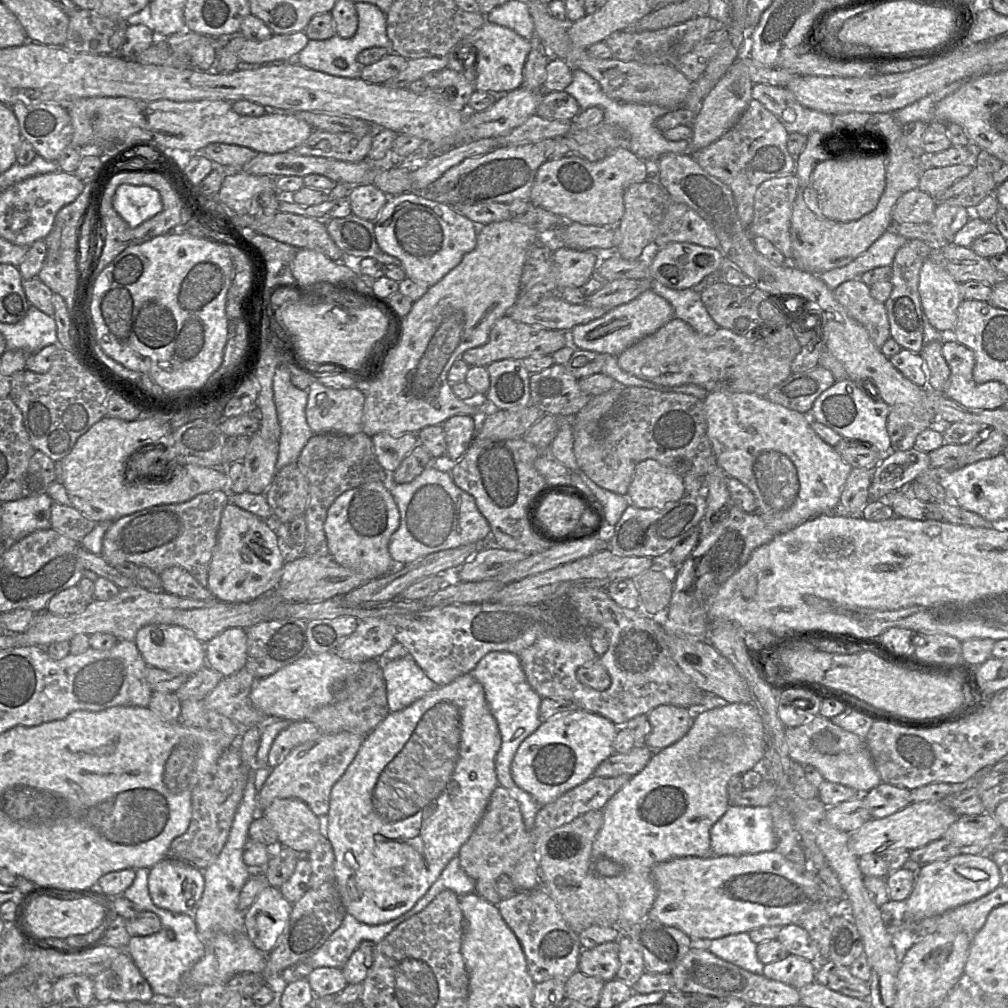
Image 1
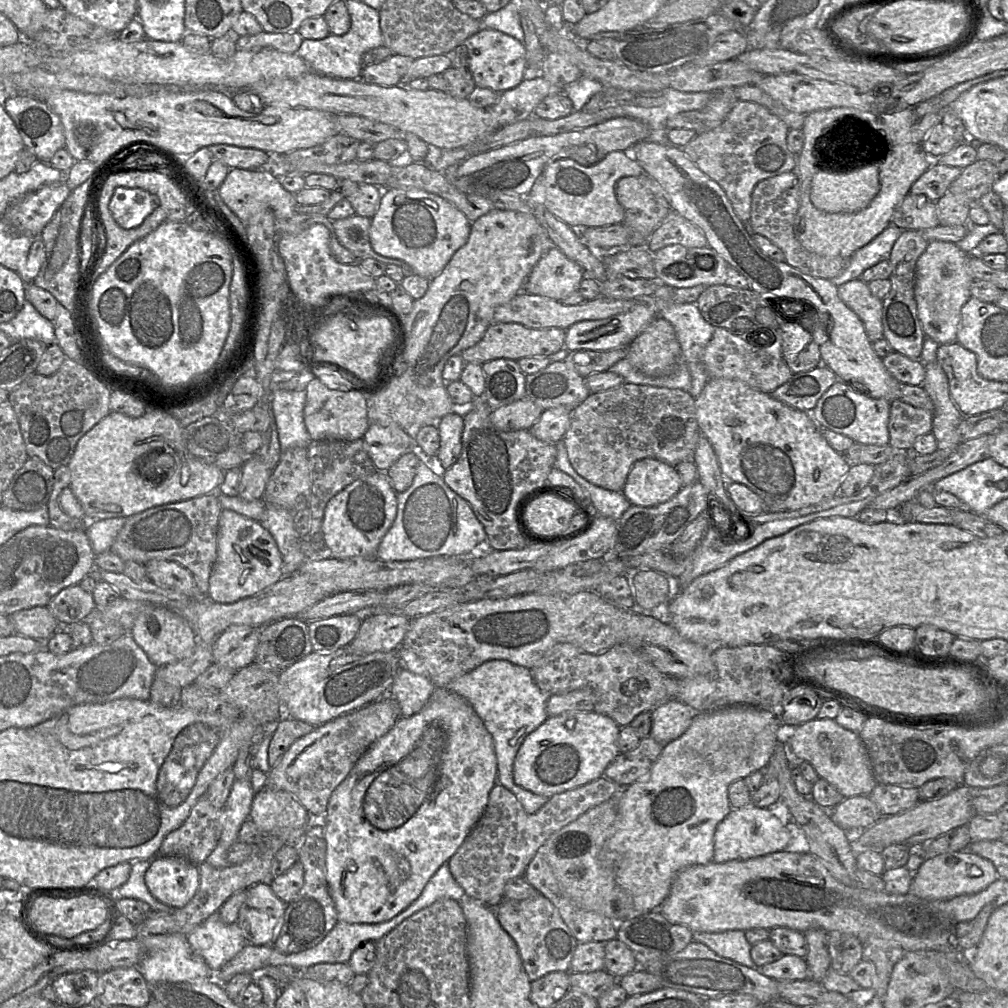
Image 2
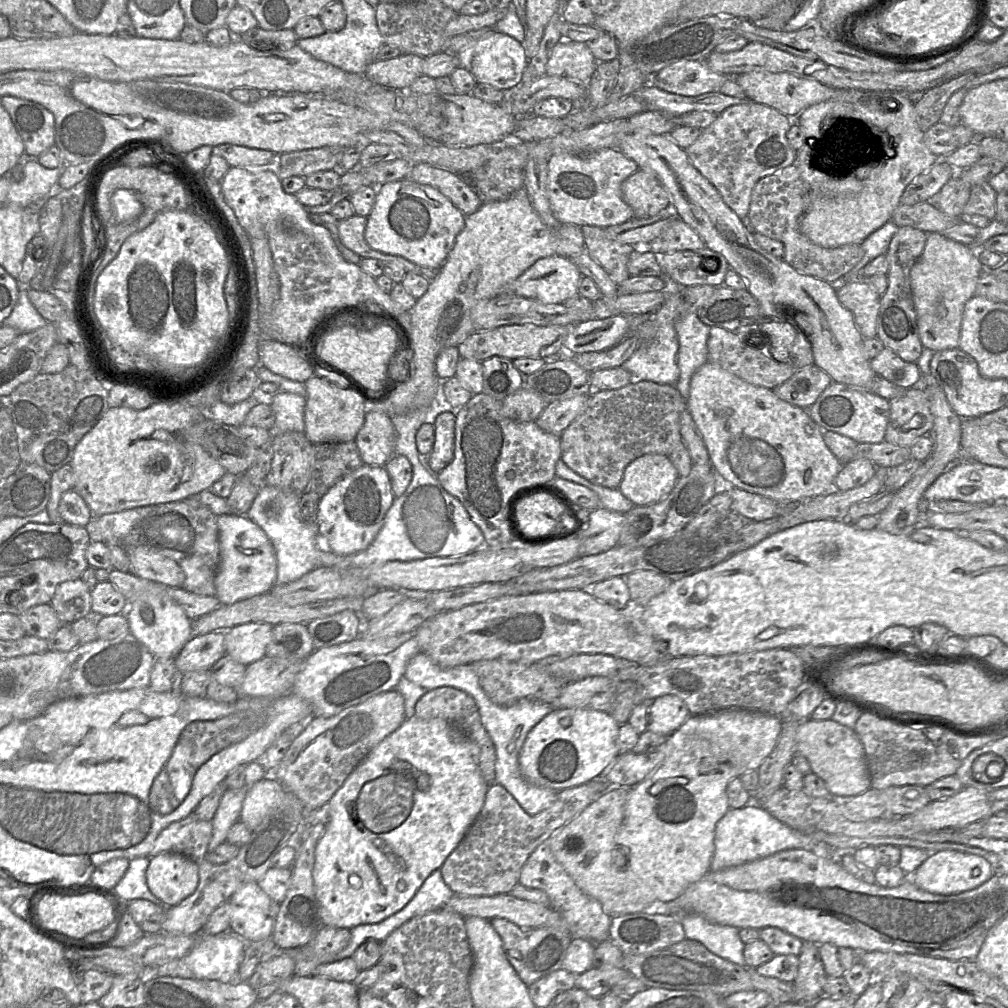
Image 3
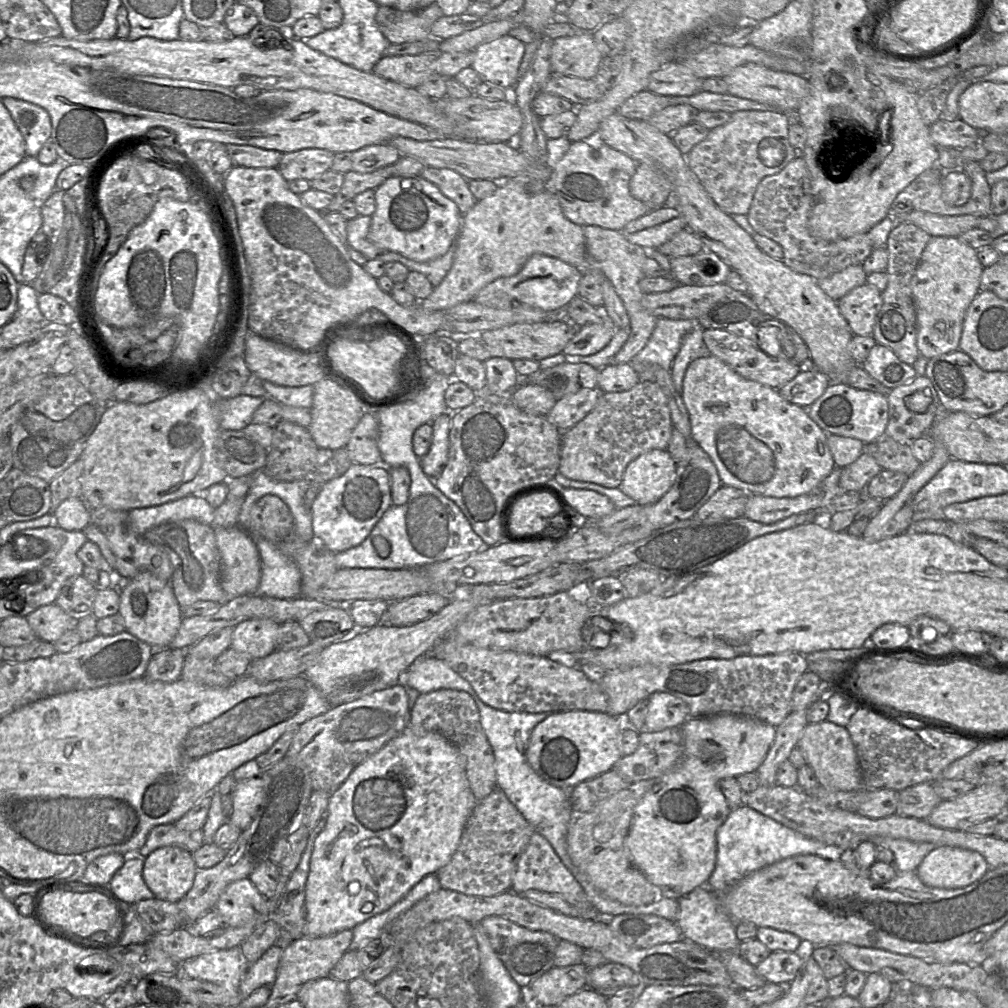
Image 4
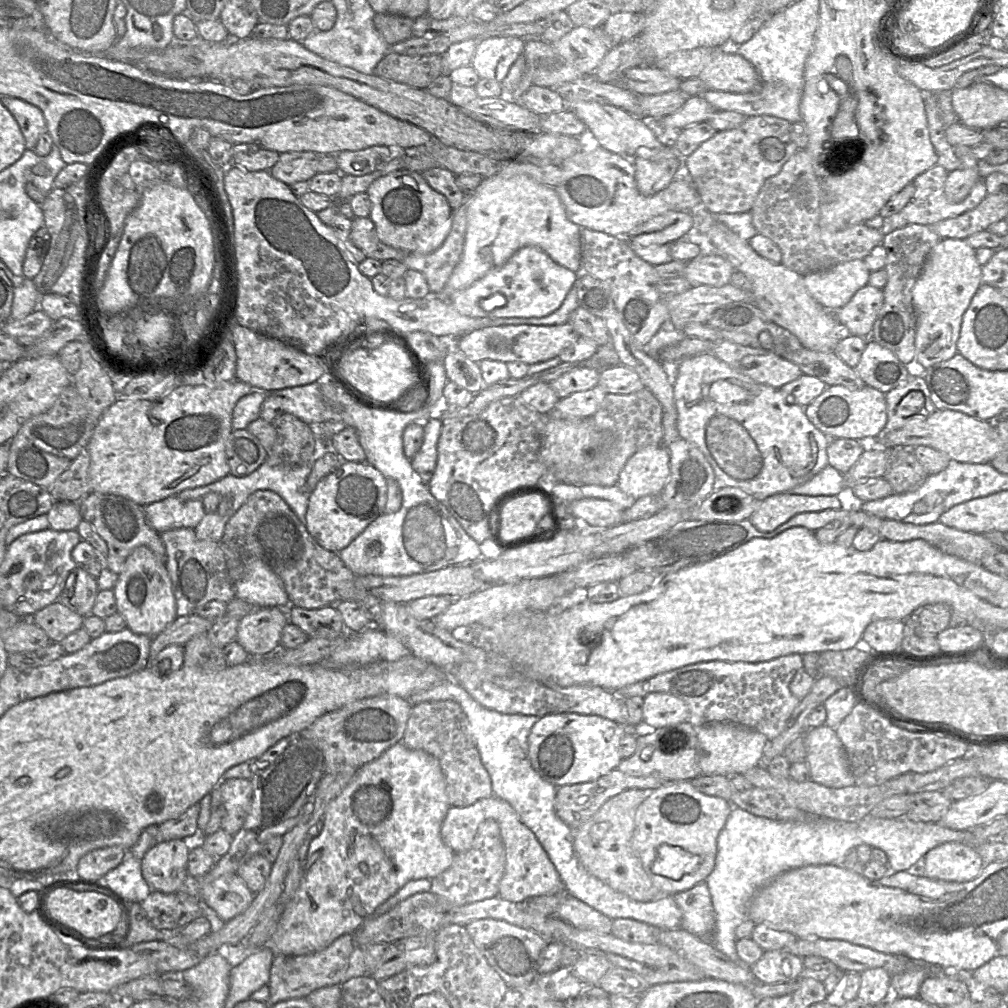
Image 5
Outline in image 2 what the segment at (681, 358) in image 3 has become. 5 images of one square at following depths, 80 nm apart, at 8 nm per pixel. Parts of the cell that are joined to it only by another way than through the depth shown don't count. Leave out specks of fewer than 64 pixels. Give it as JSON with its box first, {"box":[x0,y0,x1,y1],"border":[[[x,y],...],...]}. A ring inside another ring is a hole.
{"box":[635,284,715,398],"border":[[[661,284],[651,297],[635,299],[641,302],[652,302],[656,315],[666,319],[673,325],[681,346],[682,361],[686,364],[691,376],[689,393],[694,398],[698,397],[709,380],[709,374],[703,363],[703,353],[715,327],[703,318],[696,303],[675,303],[673,301],[673,288],[665,284]]]}

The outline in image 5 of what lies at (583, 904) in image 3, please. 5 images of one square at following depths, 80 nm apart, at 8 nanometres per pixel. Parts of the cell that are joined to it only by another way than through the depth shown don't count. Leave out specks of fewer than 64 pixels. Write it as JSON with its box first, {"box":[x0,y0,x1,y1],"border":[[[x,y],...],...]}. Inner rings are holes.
{"box":[441,795,566,903],"border":[[[495,795],[482,798],[465,807],[451,806],[441,826],[442,839],[455,854],[465,852],[472,847],[479,825],[488,819],[495,820],[499,824],[506,855],[499,897],[522,903],[534,896],[566,892],[559,873],[535,834],[520,820],[515,809],[507,801]]]}

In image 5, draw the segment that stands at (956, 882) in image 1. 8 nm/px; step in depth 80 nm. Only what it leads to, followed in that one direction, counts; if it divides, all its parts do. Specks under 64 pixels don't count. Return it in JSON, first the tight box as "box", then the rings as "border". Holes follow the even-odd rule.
{"box":[919,842,985,882],"border":[[[945,842],[929,850],[924,856],[919,871],[931,879],[967,882],[975,879],[985,862],[969,844]]]}

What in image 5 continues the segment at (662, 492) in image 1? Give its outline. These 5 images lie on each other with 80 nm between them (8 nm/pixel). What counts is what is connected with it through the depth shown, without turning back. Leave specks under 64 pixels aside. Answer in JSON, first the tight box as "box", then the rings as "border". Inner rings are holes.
{"box":[617,444,670,498],"border":[[[663,444],[649,445],[632,455],[617,485],[634,498],[660,494],[670,475],[670,454]]]}

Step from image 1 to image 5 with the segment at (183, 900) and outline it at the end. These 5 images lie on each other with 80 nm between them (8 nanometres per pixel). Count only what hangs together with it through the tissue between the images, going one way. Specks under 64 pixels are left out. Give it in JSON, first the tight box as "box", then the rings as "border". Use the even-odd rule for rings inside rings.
{"box":[141,840,191,894],"border":[[[191,840],[161,841],[141,859],[144,879],[154,891],[170,894],[186,890],[191,883],[187,872]]]}

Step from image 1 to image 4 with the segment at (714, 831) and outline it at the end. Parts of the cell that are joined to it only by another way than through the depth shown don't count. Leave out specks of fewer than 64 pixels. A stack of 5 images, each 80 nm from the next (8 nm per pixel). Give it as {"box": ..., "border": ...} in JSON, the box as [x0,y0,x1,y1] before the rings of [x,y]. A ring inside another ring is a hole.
{"box":[706,805,844,896],"border":[[[746,805],[731,810],[717,829],[716,845],[716,864],[706,886],[718,896],[722,896],[747,875],[783,859],[798,855],[816,855],[828,860],[838,860],[844,851],[808,838]]]}

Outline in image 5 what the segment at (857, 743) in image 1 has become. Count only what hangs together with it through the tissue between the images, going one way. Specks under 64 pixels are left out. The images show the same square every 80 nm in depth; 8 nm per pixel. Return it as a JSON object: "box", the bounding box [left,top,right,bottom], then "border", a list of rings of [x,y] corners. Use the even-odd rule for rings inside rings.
{"box":[804,725,855,788],"border":[[[822,725],[804,734],[811,780],[831,788],[855,785],[848,759],[835,729]]]}

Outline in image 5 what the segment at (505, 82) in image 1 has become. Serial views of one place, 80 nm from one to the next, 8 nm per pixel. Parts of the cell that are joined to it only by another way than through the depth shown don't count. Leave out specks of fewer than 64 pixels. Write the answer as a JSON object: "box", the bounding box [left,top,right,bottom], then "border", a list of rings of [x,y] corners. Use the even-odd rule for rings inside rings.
{"box":[470,36,525,83],"border":[[[513,36],[486,37],[479,39],[470,65],[480,79],[499,83],[507,76],[511,66],[523,54],[525,40]]]}

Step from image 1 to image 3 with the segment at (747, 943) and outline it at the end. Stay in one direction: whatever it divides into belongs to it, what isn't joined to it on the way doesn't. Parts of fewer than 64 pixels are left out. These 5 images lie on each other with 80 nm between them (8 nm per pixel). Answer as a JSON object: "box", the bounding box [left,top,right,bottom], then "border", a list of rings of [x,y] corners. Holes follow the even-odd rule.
{"box":[679,914,746,966],"border":[[[686,914],[679,919],[687,939],[699,941],[717,956],[746,966],[743,955],[745,943],[738,928],[713,923],[698,914]]]}

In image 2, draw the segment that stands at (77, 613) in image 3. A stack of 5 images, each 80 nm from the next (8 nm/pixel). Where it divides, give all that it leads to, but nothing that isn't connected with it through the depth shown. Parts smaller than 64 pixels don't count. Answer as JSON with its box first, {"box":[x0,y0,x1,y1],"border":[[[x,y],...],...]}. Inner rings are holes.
{"box":[47,584,96,626],"border":[[[79,584],[68,586],[56,594],[47,605],[61,626],[69,626],[83,621],[96,607],[92,593],[84,591]]]}

